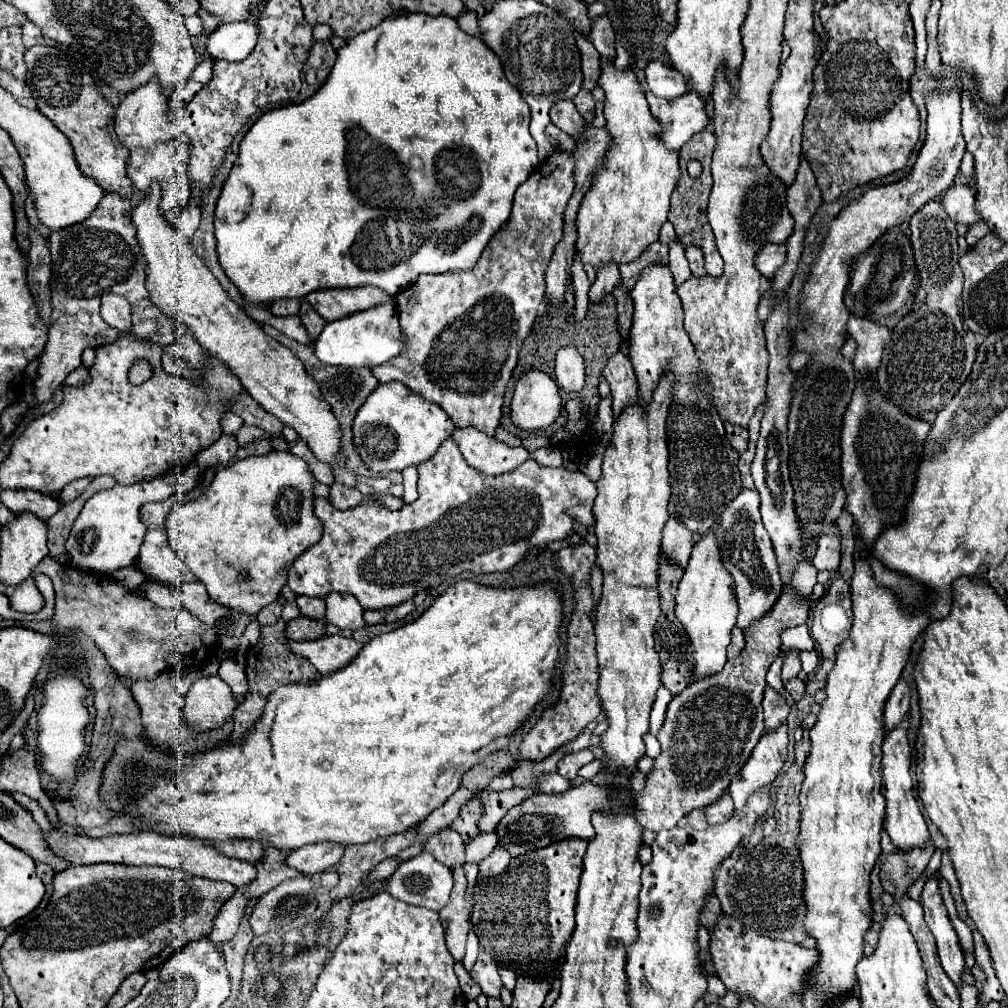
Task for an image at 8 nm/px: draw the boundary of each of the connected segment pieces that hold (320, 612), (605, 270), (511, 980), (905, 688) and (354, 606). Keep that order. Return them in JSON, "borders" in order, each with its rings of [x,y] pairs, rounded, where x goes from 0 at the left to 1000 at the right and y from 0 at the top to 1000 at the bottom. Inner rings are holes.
{"borders":[[[[296,590],[296,592],[294,592],[294,598],[296,598],[300,610],[312,612],[312,614],[321,614],[321,594]]],[[[595,263],[595,267],[591,267],[591,279],[585,285],[585,297],[589,301],[595,299],[595,295],[599,295],[601,291],[605,291],[615,279],[615,271],[613,271],[613,263]]],[[[498,957],[494,958],[494,964],[496,966],[500,978],[506,984],[508,984],[512,976],[512,964],[508,963],[507,961],[502,961],[502,959],[498,959]]],[[[893,674],[891,680],[887,682],[887,686],[883,688],[879,699],[877,699],[877,717],[879,717],[879,725],[887,723],[889,717],[895,715],[895,711],[899,709],[903,701],[903,680],[899,674]]],[[[325,588],[323,592],[323,614],[337,624],[357,624],[361,622],[357,598],[343,588]]]]}

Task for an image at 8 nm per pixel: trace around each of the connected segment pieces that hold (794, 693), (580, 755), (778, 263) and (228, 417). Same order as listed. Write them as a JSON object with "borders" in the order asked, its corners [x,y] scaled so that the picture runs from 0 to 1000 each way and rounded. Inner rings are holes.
{"borders":[[[[788,672],[788,674],[784,674],[784,676],[780,676],[780,678],[778,678],[778,684],[782,686],[782,689],[784,689],[788,695],[794,695],[794,691],[798,689],[800,678],[798,678],[796,674]]],[[[577,743],[573,747],[565,747],[562,749],[556,759],[554,759],[554,767],[560,771],[560,773],[569,773],[575,765],[575,761],[579,761],[581,757],[585,757],[589,753],[587,745],[585,743]]],[[[762,241],[750,255],[750,267],[758,273],[758,275],[766,275],[780,259],[780,243],[770,243],[770,241]]],[[[224,410],[222,416],[220,416],[220,426],[226,432],[232,432],[240,422],[242,422],[242,418],[236,412],[232,412],[232,410]]]]}

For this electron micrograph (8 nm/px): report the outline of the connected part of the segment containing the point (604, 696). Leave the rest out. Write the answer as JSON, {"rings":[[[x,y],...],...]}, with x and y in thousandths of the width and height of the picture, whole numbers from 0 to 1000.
{"rings":[[[661,370],[647,394],[647,400],[641,404],[625,402],[615,412],[609,422],[607,438],[601,443],[597,459],[597,475],[591,479],[593,491],[587,501],[589,509],[589,529],[593,533],[593,551],[591,559],[597,564],[597,594],[591,602],[591,646],[593,646],[593,664],[595,664],[595,682],[593,689],[597,703],[603,713],[603,725],[597,727],[599,741],[599,759],[611,767],[613,763],[629,765],[635,751],[639,751],[639,727],[643,727],[643,709],[651,691],[655,678],[655,656],[649,644],[649,620],[655,612],[653,600],[653,553],[655,553],[655,535],[657,523],[663,517],[663,495],[665,495],[665,469],[663,469],[663,445],[661,445],[661,414],[663,402],[667,398],[667,380],[669,372]]]}

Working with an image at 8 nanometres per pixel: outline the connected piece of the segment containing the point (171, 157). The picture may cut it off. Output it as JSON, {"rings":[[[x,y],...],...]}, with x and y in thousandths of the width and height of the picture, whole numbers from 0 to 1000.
{"rings":[[[155,78],[147,80],[125,94],[113,116],[113,130],[123,146],[129,150],[127,158],[127,176],[139,191],[149,189],[149,182],[157,180],[161,186],[159,209],[165,211],[169,207],[181,207],[188,197],[188,180],[187,180],[187,158],[188,158],[188,138],[185,132],[179,132],[175,124],[167,118],[167,96]]]}

